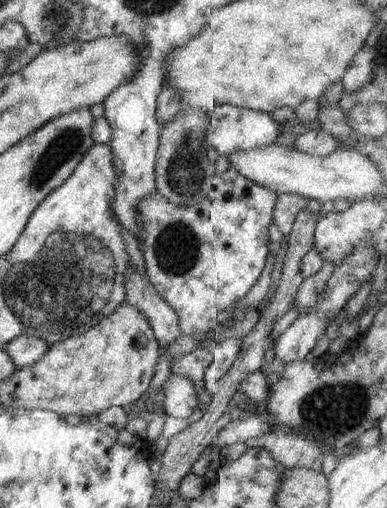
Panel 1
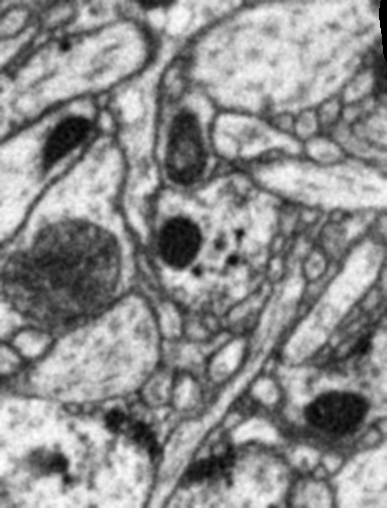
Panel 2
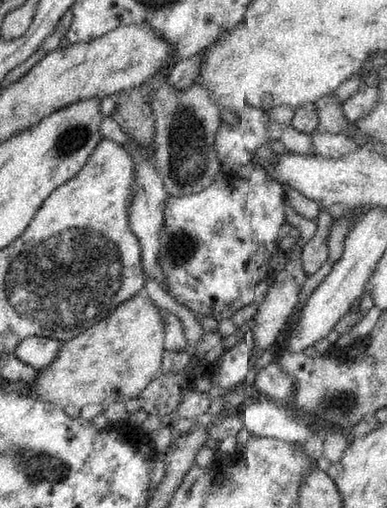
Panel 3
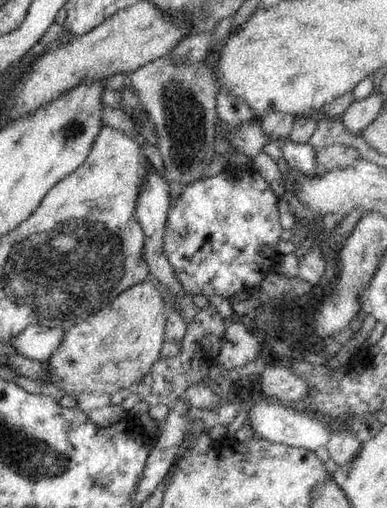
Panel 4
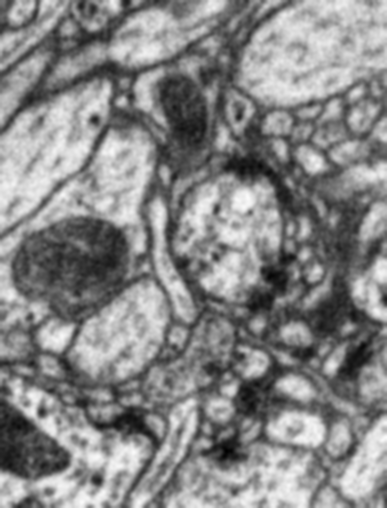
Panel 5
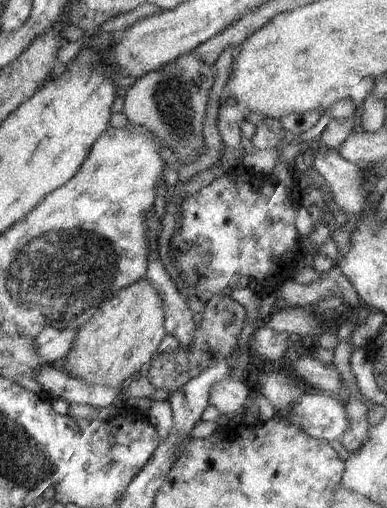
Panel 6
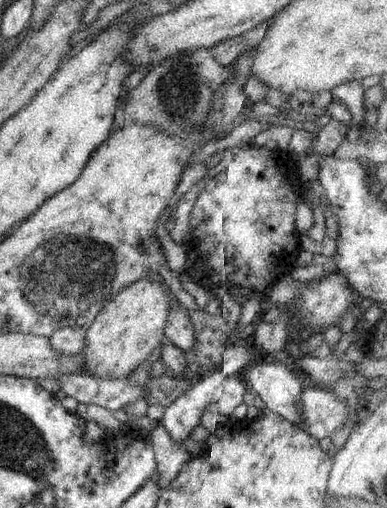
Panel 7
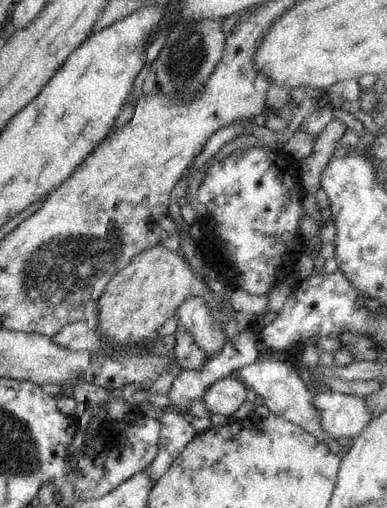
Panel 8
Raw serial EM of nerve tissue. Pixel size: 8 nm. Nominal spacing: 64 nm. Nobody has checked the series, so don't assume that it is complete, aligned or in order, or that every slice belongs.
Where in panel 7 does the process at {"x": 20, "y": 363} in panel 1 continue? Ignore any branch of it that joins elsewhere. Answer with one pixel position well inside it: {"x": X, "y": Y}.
{"x": 72, "y": 341}

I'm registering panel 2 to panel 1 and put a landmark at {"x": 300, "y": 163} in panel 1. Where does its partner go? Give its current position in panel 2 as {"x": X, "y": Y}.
{"x": 300, "y": 170}

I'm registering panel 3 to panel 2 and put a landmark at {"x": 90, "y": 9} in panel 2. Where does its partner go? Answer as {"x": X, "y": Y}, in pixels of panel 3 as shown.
{"x": 90, "y": 17}

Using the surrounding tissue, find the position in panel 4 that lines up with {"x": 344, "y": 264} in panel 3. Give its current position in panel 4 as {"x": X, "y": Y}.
{"x": 344, "y": 276}

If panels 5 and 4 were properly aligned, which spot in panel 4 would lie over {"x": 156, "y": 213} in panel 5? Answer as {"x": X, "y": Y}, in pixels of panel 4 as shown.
{"x": 155, "y": 214}

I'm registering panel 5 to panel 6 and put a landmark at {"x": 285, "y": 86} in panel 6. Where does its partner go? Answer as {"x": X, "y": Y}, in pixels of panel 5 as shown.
{"x": 294, "y": 77}

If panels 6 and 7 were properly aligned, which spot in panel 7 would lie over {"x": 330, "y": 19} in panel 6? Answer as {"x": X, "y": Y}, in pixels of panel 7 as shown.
{"x": 341, "y": 1}

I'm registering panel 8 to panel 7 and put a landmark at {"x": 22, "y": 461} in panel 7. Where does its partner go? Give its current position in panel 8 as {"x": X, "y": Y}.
{"x": 17, "y": 467}

